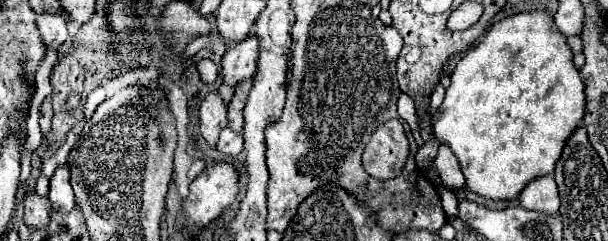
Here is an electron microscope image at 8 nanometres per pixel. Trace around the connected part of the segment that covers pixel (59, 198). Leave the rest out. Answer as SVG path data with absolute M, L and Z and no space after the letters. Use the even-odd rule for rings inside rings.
M58 167L54 175L50 177L50 193L48 199L54 209L60 209L60 213L68 213L74 203L74 193L70 187L70 171L68 167Z

